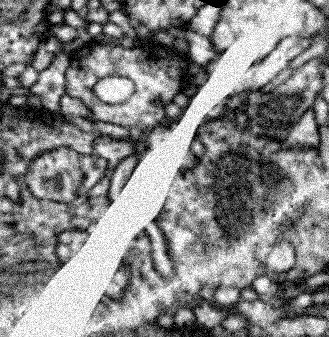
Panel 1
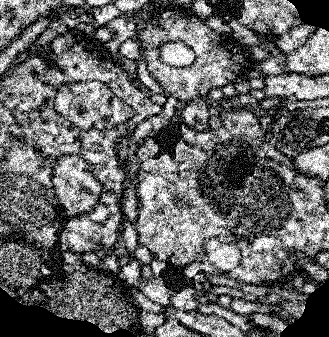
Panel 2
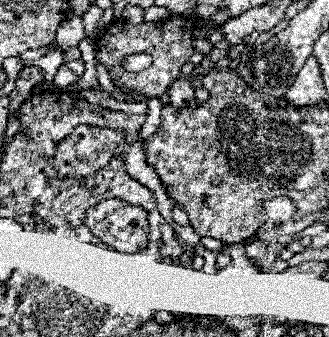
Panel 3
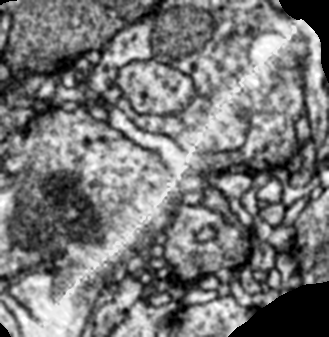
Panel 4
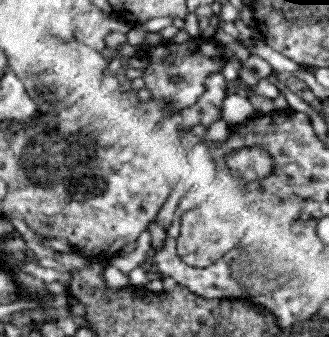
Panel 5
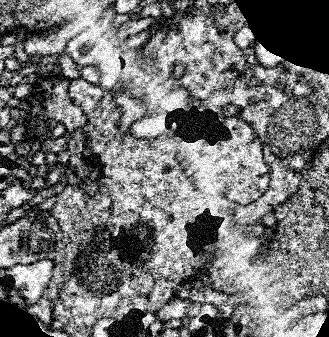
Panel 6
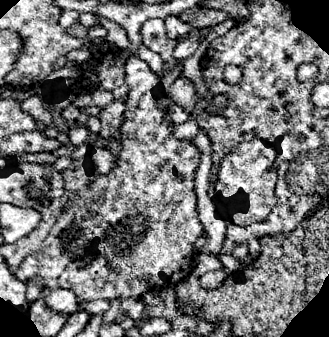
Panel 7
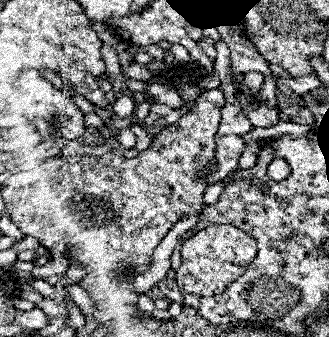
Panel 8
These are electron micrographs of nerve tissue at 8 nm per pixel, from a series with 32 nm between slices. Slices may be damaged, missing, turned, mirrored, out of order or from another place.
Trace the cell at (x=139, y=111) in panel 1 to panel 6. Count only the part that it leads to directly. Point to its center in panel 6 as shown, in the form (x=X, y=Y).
(x=50, y=104)

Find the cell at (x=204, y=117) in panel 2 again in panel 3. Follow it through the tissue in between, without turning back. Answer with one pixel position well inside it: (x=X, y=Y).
(x=183, y=95)

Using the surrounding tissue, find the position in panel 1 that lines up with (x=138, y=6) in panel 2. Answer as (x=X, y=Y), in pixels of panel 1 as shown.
(x=54, y=58)

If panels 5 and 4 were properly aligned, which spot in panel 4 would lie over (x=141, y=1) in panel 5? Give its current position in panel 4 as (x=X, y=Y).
(x=198, y=324)

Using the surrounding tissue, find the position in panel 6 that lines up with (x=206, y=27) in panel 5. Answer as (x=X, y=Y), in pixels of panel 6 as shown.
(x=24, y=78)

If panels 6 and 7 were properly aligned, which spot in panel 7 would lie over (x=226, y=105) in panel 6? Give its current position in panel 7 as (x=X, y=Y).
(x=261, y=125)

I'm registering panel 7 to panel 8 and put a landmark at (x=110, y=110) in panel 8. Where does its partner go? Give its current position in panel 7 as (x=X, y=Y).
(x=70, y=146)

